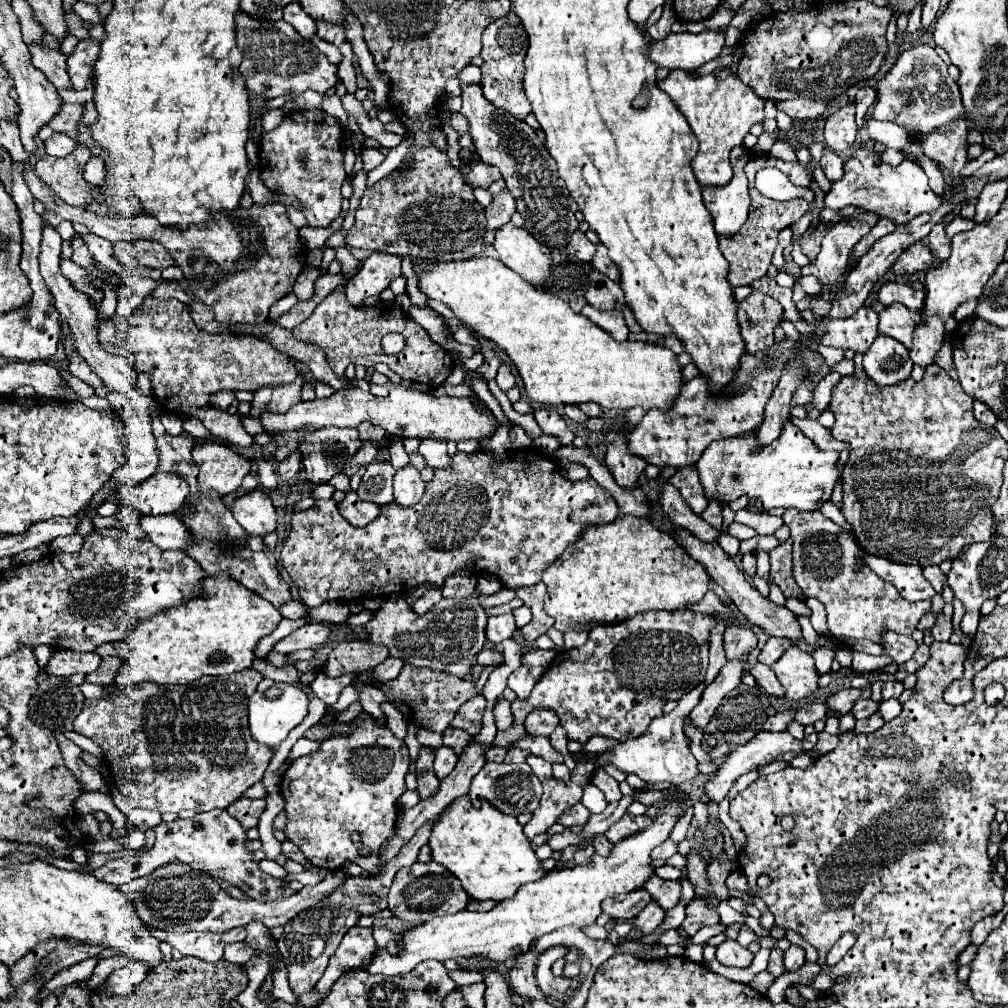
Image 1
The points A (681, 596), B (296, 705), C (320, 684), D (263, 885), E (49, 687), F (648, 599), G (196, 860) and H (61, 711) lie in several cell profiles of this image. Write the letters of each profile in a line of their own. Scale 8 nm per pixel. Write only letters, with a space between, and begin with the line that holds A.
A F
B
C
D G
E H

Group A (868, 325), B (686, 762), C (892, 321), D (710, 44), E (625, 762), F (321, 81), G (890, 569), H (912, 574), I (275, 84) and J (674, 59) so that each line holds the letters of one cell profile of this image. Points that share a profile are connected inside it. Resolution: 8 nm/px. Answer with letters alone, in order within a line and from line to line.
A
B E
C
D J
F I
G H

